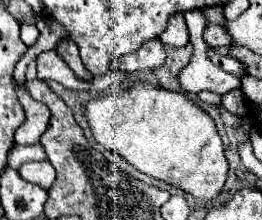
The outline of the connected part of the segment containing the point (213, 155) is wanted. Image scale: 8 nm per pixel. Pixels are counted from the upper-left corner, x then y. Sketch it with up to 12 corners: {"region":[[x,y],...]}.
{"region":[[134,81],[82,107],[140,173],[214,199],[228,175],[214,119]]}

